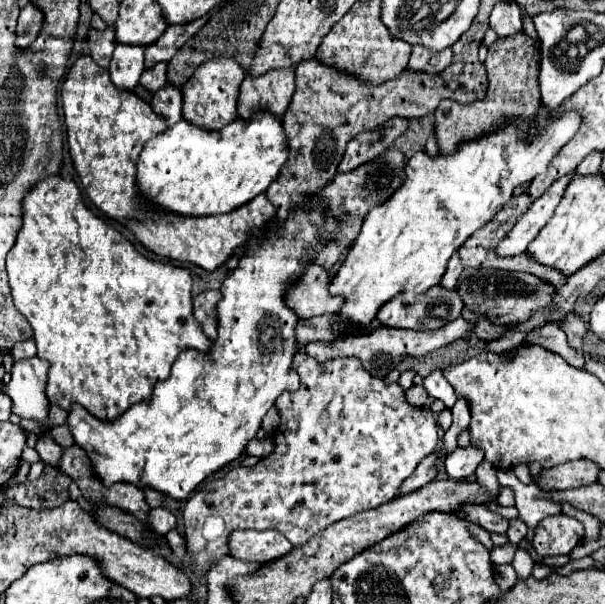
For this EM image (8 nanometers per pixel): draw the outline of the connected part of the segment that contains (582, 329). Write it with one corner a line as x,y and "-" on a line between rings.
567,313
561,321
557,321
557,325
567,333
569,345
579,351
581,345
583,345
583,337
589,331
589,323
585,323
583,317
577,315
577,313

